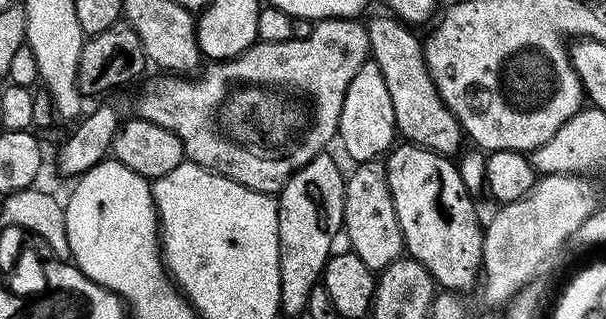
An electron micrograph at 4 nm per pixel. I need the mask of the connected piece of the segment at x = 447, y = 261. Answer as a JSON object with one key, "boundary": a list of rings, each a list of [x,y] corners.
{"boundary":[[[400,142],[387,153],[388,185],[394,198],[394,210],[398,214],[398,226],[402,226],[404,246],[407,255],[417,260],[432,275],[441,289],[457,294],[464,291],[482,276],[484,267],[484,233],[482,220],[476,217],[476,208],[472,205],[473,197],[462,182],[460,169],[449,157],[440,156],[417,144]]]}

